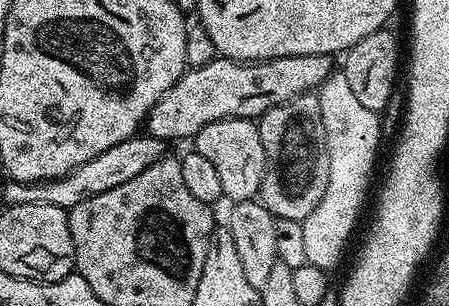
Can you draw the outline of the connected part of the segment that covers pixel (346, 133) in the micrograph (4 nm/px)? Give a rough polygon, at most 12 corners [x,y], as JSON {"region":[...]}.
{"region":[[343,70],[318,95],[322,202],[299,225],[307,263],[332,270],[356,228],[381,117]]}

